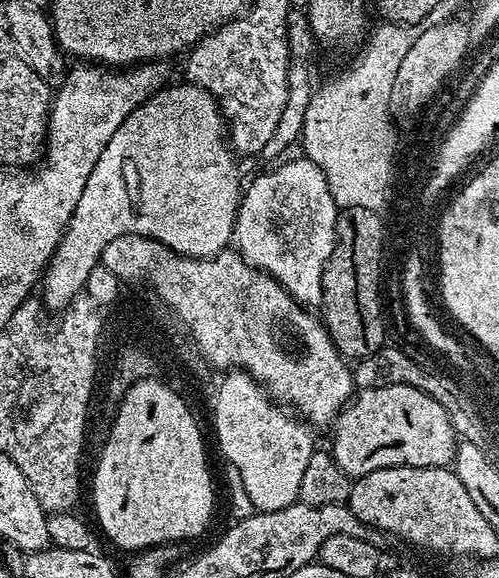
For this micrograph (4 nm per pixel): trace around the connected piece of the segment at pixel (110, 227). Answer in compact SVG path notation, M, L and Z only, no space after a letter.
M188 82L180 83L170 83L154 94L146 104L139 105L125 119L123 126L119 126L119 130L115 130L115 134L111 134L111 142L107 142L107 146L103 146L103 154L99 154L99 162L95 162L95 170L91 170L91 178L87 178L87 186L83 186L83 195L79 198L79 206L75 206L75 212L71 214L69 224L66 226L65 232L49 260L49 267L43 273L43 288L45 284L43 304L46 309L64 310L77 295L80 295L87 282L87 274L91 274L91 270L95 270L95 266L101 263L103 250L107 250L107 246L111 242L115 242L115 238L119 238L128 232L144 233L146 230L153 230L149 228L165 228L164 244L173 252L180 253L181 256L195 256L198 258L218 256L219 253L230 247L237 227L237 205L241 203L243 195L243 180L241 184L241 176L237 173L238 157L227 139L227 121L221 115L221 106L217 100L206 88L200 88Z

